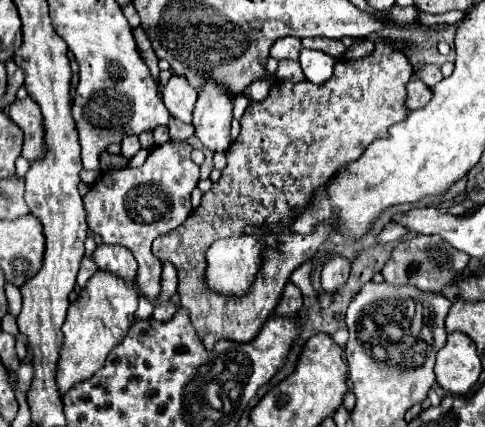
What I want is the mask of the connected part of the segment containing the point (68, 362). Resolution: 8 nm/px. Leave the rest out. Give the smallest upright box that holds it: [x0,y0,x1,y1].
[57,270,139,394]

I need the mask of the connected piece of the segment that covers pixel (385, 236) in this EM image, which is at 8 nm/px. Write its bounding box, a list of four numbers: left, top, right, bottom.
[379,222,409,244]

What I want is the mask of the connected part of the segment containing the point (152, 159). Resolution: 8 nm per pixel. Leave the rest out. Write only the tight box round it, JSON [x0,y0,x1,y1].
[83,140,199,302]

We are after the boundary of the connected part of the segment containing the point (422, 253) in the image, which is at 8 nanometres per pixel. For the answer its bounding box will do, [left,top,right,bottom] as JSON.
[381,236,467,292]

